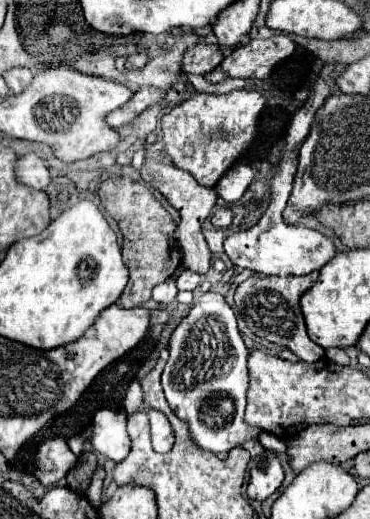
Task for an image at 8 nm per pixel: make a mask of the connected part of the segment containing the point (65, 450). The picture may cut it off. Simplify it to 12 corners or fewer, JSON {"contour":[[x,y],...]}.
{"contour":[[64,439],[38,445],[34,475],[52,487],[76,465]]}

